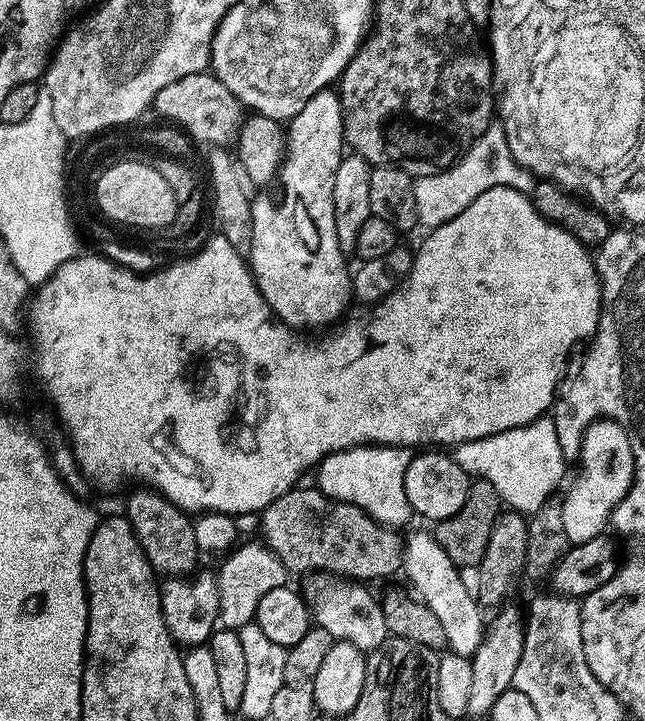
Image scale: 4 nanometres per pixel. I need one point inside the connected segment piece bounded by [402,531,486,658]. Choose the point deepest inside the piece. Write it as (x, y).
(436, 581)

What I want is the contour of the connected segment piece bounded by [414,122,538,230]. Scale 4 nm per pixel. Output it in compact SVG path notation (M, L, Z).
M493 122L469 146L468 151L456 163L438 174L422 176L416 180L416 185L414 186L416 218L421 225L425 224L425 229L431 230L450 222L454 218L458 218L458 214L462 214L462 210L466 210L466 206L470 206L470 202L474 202L474 198L478 198L478 194L486 194L486 190L491 188L513 188L519 192L530 194L535 190L537 183L537 177L523 168L514 158L514 154L510 154L510 142L506 142L503 124Z

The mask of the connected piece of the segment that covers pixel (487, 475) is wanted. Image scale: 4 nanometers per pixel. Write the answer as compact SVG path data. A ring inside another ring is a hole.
M548 414L539 416L534 422L526 426L518 426L514 430L502 430L493 436L457 444L454 448L454 459L469 477L490 482L490 486L498 490L501 501L511 511L521 514L536 512L538 506L542 506L542 502L546 502L553 496L557 491L556 487L564 480L564 467L566 467L562 446L558 446L558 430L554 426L551 415Z

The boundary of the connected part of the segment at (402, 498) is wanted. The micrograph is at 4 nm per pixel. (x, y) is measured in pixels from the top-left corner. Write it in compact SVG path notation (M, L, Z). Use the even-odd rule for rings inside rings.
M359 444L356 448L347 448L341 452L331 452L325 456L318 465L318 471L315 473L315 483L320 491L325 492L330 498L350 502L358 506L370 518L374 518L380 524L385 524L387 528L397 530L403 529L403 524L408 519L413 519L414 513L410 502L406 498L406 466L410 466L413 453L407 448L389 448L387 444Z

